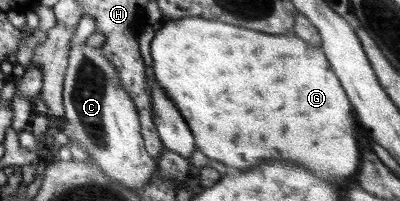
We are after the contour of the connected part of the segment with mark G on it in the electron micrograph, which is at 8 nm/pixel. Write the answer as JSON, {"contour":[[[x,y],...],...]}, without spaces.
{"contour":[[[188,17],[164,21],[161,29],[155,32],[150,43],[150,54],[153,60],[155,82],[163,88],[168,98],[179,109],[180,116],[184,120],[188,120],[187,125],[196,138],[195,144],[198,146],[198,150],[202,154],[206,154],[208,158],[214,158],[214,160],[218,160],[226,166],[234,166],[238,170],[248,170],[248,168],[258,166],[260,162],[266,162],[266,160],[290,160],[290,162],[306,166],[318,178],[338,178],[334,182],[344,182],[346,178],[350,178],[358,170],[358,164],[361,163],[360,148],[356,142],[354,114],[352,114],[352,106],[346,98],[346,92],[342,90],[336,74],[332,72],[332,68],[330,68],[328,60],[322,56],[322,52],[308,46],[304,40],[300,40],[297,36],[264,34],[264,32],[256,32],[256,30],[246,30],[242,26],[234,26],[232,23]]]}

